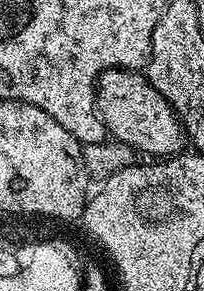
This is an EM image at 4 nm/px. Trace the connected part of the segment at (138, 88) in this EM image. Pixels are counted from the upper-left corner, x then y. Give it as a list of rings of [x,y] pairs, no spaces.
[[[110,68],[102,72],[95,94],[95,107],[108,133],[128,144],[136,153],[148,152],[151,158],[170,158],[184,151],[185,133],[179,115],[165,98],[161,98],[142,71]]]

